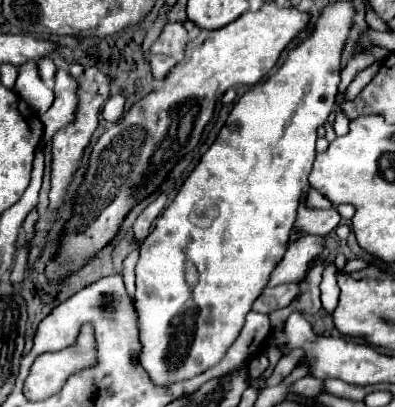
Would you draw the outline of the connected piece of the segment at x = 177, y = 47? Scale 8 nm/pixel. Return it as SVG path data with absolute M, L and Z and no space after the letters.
M168 22L160 32L158 40L152 44L150 52L164 56L180 56L184 52L186 40L188 40L186 28L180 22Z

